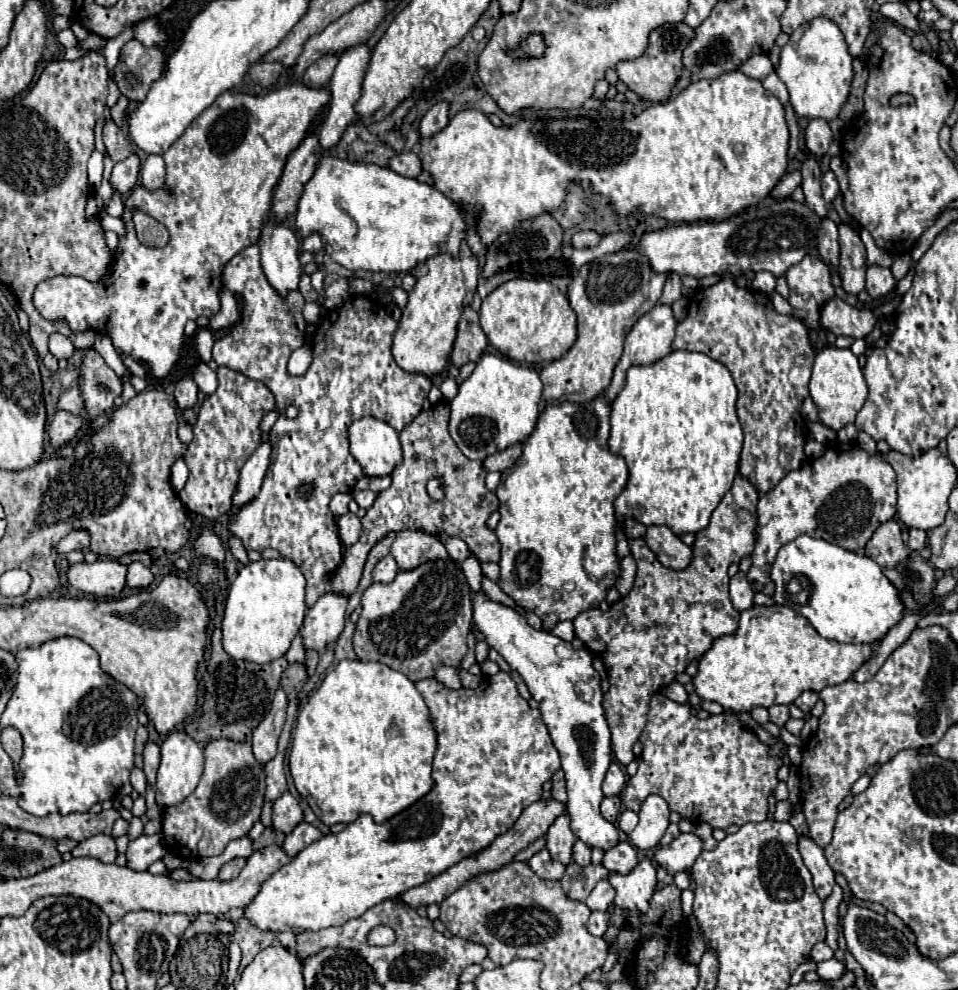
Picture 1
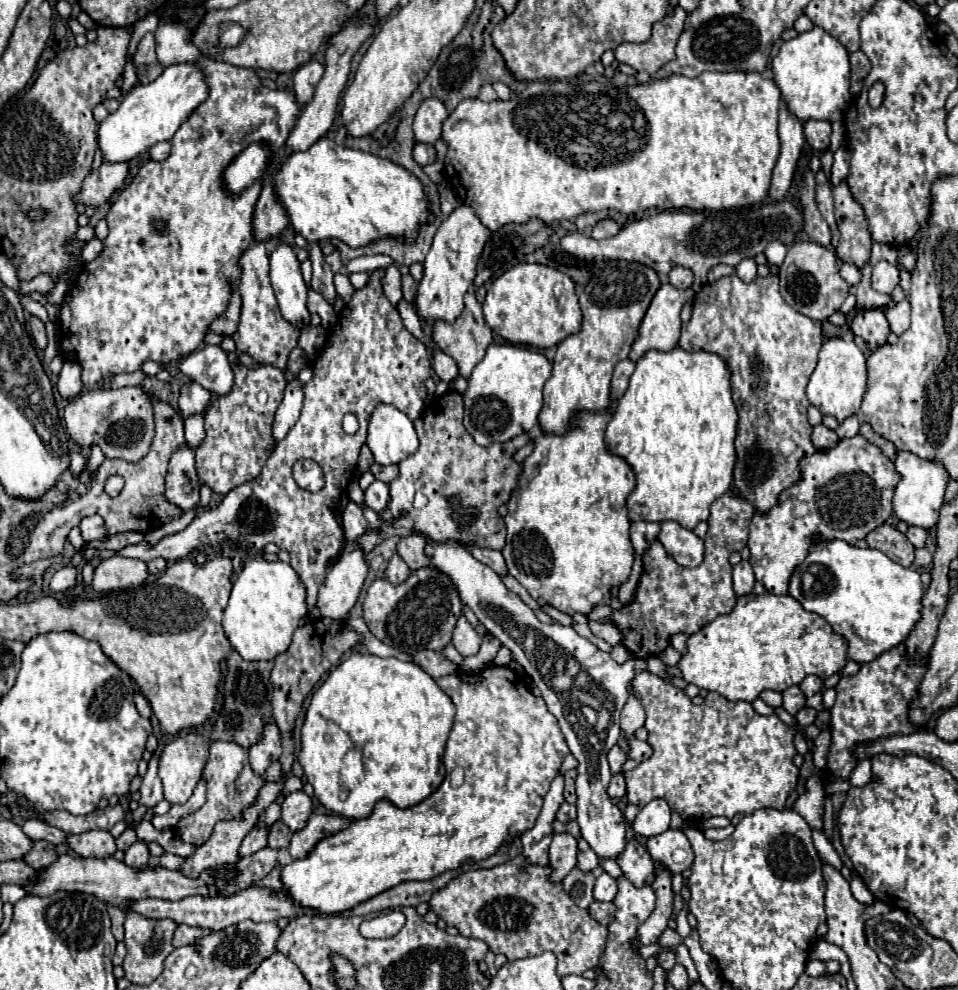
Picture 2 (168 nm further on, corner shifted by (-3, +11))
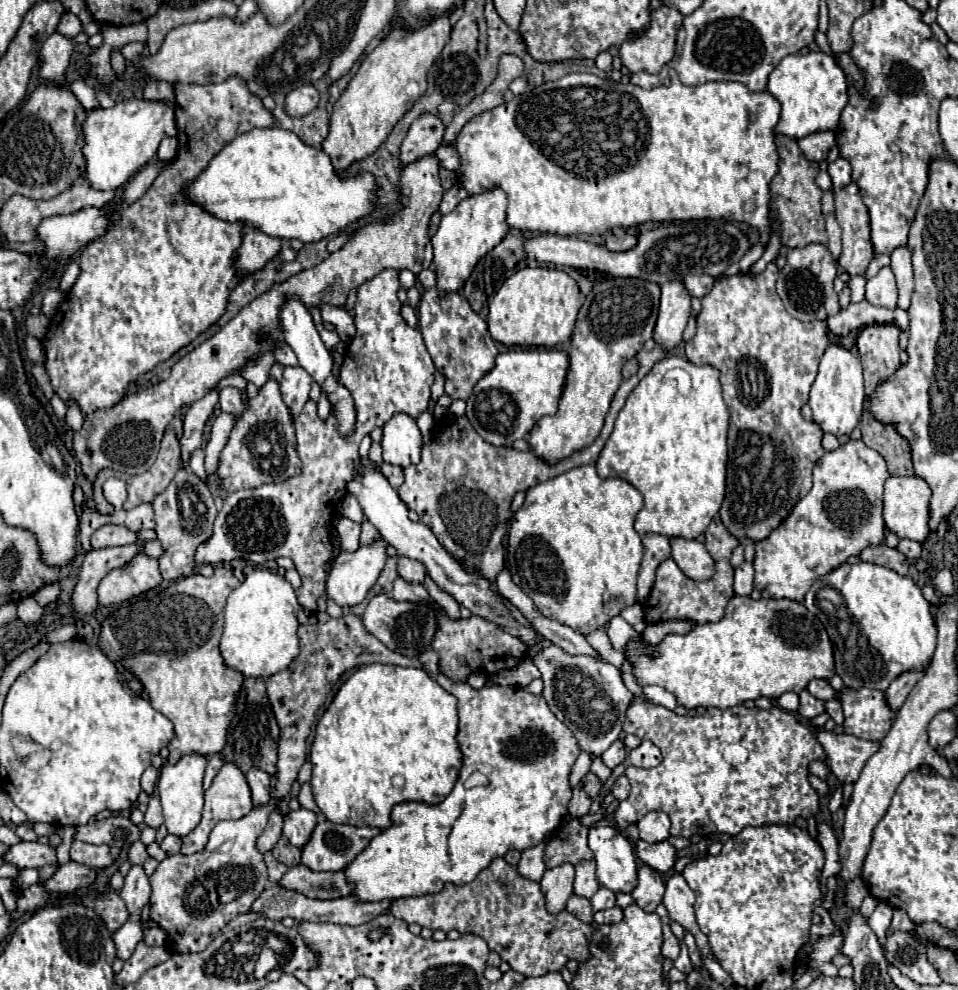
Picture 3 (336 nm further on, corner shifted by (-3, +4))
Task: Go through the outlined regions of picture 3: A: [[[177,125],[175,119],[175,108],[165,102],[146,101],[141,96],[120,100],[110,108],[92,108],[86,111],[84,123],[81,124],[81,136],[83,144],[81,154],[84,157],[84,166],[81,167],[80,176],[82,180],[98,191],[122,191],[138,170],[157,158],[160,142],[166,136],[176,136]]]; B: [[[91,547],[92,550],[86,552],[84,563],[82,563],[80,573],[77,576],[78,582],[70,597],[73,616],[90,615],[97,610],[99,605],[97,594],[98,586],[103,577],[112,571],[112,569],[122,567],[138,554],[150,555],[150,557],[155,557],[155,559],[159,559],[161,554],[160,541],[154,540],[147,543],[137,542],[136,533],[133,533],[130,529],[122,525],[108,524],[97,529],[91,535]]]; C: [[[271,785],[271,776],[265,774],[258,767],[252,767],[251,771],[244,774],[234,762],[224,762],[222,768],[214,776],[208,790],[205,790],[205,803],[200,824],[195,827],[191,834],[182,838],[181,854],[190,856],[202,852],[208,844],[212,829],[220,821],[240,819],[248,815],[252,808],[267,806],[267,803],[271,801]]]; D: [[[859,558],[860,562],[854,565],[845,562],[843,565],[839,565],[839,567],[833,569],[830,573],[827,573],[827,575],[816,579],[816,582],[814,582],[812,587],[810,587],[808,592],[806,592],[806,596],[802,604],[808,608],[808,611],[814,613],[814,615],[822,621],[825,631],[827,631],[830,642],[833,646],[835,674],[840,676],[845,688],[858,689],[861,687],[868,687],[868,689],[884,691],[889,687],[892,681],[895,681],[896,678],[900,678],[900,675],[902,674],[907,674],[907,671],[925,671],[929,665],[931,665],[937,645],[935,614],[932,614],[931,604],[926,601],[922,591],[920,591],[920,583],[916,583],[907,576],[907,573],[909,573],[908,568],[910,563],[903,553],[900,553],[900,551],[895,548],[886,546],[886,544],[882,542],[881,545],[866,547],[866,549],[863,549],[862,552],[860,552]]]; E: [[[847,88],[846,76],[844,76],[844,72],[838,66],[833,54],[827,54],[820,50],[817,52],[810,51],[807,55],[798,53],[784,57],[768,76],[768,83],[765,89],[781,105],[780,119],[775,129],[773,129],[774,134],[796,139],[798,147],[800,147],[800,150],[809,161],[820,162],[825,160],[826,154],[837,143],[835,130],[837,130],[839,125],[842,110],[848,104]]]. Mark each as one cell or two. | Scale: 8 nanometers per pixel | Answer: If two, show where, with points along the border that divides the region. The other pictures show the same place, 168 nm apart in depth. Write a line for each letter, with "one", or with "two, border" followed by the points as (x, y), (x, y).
A: one
B: two, border (136, 542), (114, 546), (92, 549)
C: two, border (245, 774), (249, 791), (253, 807)
D: two, border (860, 562), (881, 564), (891, 568), (898, 574), (906, 576)
E: two, border (834, 131), (818, 130), (797, 140)

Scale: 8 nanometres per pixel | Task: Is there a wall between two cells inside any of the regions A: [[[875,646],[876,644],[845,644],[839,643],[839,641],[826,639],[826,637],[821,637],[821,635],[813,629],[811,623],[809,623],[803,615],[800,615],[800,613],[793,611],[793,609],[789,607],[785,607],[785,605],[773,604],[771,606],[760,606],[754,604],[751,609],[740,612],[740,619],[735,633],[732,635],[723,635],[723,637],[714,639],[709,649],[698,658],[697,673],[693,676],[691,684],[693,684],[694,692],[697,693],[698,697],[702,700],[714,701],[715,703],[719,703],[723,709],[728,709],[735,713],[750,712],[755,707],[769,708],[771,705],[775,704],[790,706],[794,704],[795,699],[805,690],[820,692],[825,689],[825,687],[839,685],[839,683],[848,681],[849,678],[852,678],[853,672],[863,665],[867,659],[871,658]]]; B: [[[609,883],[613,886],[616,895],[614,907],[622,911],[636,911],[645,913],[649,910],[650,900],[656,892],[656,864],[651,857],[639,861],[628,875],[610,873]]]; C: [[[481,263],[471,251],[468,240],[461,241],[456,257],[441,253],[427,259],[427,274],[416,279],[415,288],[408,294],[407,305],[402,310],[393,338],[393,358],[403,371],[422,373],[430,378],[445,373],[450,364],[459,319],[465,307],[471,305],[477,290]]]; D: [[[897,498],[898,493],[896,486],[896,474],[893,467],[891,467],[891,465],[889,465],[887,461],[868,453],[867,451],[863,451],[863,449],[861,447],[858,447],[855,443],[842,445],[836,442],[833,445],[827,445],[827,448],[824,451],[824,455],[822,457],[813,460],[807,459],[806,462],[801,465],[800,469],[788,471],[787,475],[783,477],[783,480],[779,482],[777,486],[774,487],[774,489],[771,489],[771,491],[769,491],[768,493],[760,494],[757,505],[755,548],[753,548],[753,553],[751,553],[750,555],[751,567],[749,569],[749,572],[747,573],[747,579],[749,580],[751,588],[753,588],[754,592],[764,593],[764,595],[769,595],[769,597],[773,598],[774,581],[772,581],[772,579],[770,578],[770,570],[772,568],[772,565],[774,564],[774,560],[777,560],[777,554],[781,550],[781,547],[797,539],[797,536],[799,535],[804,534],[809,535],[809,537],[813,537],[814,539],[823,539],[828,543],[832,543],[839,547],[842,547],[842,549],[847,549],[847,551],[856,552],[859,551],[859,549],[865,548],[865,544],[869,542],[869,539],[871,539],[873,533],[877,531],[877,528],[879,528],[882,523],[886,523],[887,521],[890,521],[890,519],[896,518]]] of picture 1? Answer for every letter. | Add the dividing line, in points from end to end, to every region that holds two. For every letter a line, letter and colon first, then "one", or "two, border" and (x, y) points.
A: one
B: one
C: one
D: one

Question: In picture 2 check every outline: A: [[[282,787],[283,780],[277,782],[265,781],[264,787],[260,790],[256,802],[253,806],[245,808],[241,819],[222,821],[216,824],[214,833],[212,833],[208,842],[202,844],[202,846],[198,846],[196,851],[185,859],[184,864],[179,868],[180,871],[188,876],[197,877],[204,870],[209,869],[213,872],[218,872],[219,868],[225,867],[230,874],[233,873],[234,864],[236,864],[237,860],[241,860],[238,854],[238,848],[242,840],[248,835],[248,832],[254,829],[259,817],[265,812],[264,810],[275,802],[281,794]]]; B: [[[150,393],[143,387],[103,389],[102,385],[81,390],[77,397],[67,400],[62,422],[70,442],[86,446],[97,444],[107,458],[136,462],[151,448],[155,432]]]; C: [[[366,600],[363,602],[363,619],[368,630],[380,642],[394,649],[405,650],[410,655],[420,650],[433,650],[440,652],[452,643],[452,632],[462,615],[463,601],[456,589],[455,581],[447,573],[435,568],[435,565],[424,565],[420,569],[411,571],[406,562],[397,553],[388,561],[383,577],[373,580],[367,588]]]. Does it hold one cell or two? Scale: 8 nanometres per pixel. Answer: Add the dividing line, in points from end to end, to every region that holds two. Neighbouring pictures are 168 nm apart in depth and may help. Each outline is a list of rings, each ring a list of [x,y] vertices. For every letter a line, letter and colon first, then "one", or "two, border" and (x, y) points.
A: one
B: one
C: two, border (410, 570), (407, 576), (396, 584), (389, 581), (384, 575)

